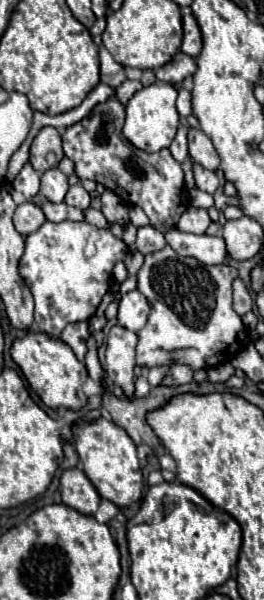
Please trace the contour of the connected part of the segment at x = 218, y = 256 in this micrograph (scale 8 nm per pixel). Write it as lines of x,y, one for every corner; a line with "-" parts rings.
176,227
168,229
168,233
164,233
164,237
166,237
166,243
176,253
196,257
204,265
220,265
228,257
228,251
226,251
222,237
212,237
206,233
204,235
192,235
192,233
184,233

